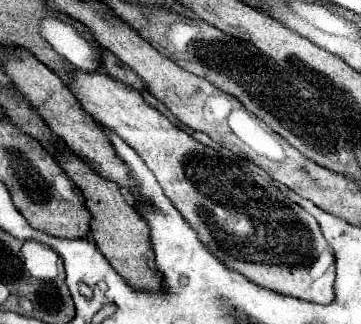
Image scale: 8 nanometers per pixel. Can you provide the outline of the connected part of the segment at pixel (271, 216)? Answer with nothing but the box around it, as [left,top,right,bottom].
[66,72,334,304]

